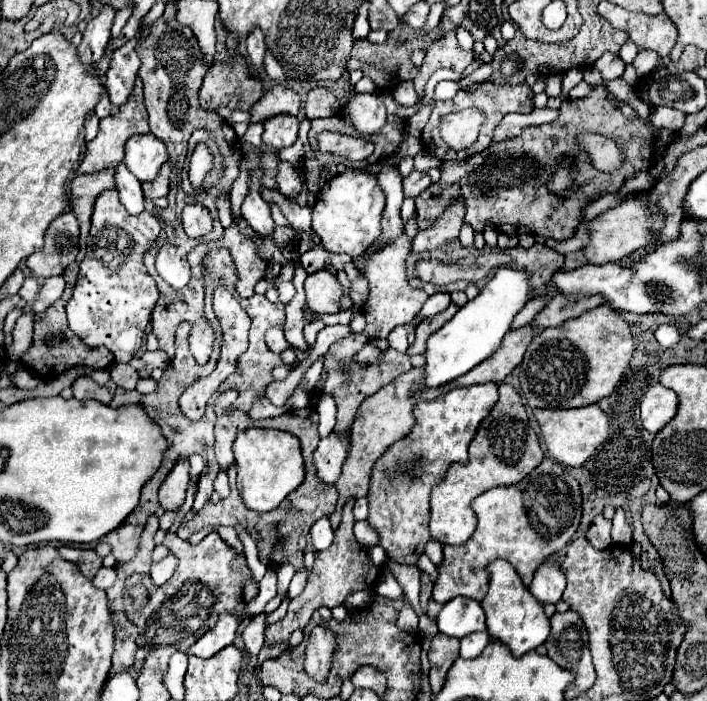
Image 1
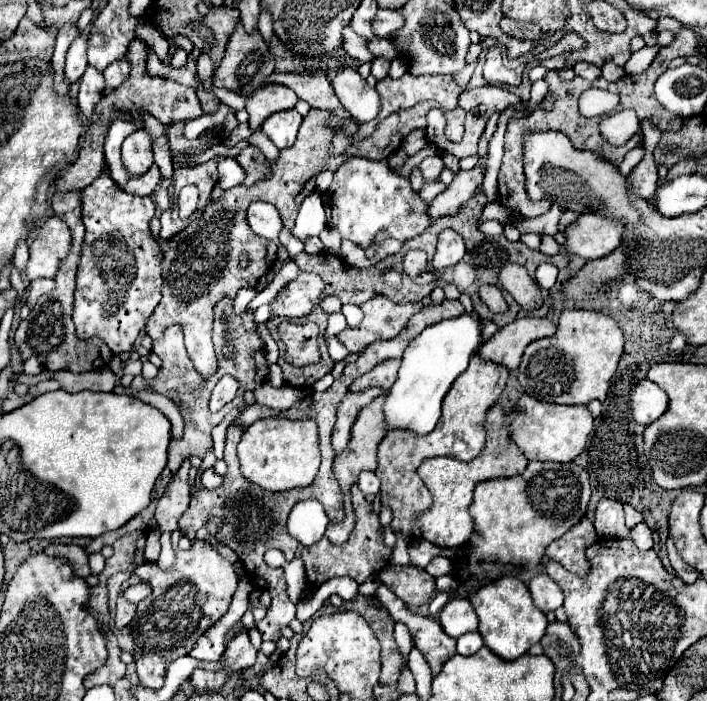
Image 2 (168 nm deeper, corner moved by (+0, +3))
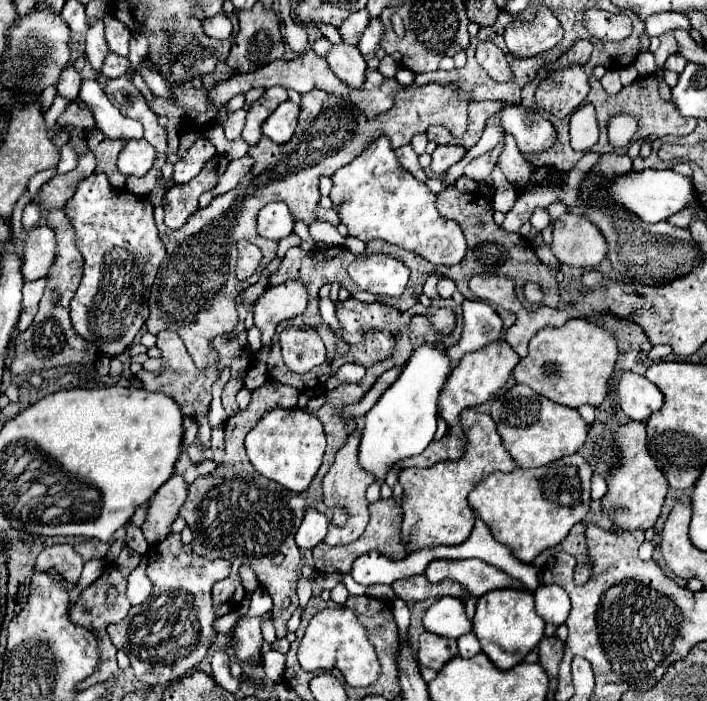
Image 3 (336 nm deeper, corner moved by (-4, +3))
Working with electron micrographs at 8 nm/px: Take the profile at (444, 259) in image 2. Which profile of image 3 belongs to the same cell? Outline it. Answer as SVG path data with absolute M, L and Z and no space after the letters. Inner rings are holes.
M387 136L371 142L365 152L361 152L349 166L337 170L331 180L333 210L337 210L341 222L349 228L349 236L357 236L363 242L381 238L423 258L433 258L435 266L453 266L463 260L467 244L461 226L439 216L435 210L437 194L403 170Z

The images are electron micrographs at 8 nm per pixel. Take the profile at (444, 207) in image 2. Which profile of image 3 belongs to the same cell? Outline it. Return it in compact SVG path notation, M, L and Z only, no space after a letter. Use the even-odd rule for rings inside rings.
M501 138L501 142L499 142L493 150L489 150L489 152L473 158L473 160L465 166L465 174L467 174L471 180L475 180L475 182L483 182L485 178L489 178L493 166L497 164L497 158L499 158L501 150L503 150L503 138Z

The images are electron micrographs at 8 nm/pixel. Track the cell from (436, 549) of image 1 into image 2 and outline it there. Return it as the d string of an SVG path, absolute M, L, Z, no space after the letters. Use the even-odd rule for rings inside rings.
M437 556L429 562L429 566L425 568L431 576L443 576L443 574L451 574L451 562L449 558L443 558L443 556Z

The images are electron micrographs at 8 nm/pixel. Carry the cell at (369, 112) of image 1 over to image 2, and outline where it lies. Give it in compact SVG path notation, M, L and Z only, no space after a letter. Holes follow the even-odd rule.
M351 66L339 70L331 80L333 90L345 110L357 122L369 122L377 118L381 110L381 98L375 88L367 86L367 82L359 76L359 72Z

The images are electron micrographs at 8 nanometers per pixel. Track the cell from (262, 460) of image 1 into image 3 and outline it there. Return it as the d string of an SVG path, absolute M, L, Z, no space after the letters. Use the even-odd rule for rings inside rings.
M275 406L247 434L245 448L251 464L259 474L279 482L287 490L303 492L309 488L313 476L321 466L321 458L325 452L323 424L305 408Z

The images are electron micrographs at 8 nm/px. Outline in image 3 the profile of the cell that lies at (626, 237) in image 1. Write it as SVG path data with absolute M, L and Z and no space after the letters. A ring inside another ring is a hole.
M563 214L553 224L551 252L561 264L569 266L597 266L607 256L607 242L603 234L583 216Z

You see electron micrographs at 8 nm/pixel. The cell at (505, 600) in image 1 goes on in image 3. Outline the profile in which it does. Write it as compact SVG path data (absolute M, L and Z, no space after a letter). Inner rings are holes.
M491 590L477 600L477 610L473 618L473 634L477 636L481 650L489 656L489 660L499 670L509 670L523 662L523 658L537 648L543 638L545 622L535 612L533 594L527 590Z

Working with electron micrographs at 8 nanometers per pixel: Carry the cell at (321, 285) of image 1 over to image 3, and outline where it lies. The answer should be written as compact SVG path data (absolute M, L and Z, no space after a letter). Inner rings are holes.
M297 280L269 286L253 306L255 326L261 330L263 348L271 348L271 336L279 322L303 314L307 308L307 290Z

